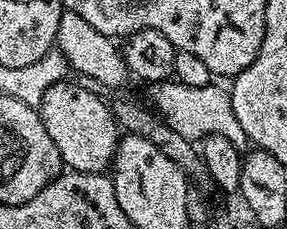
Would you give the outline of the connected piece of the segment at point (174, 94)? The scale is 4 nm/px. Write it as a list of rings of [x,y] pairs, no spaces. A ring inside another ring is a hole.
[[[175,81],[158,83],[151,88],[153,103],[151,106],[155,114],[163,119],[170,129],[174,129],[175,133],[180,133],[188,140],[199,141],[206,135],[221,135],[227,137],[235,147],[247,148],[248,138],[242,124],[238,122],[238,116],[234,114],[231,94],[225,88],[223,91],[216,86],[215,82],[211,82],[202,89],[190,89],[190,85],[182,85]]]

